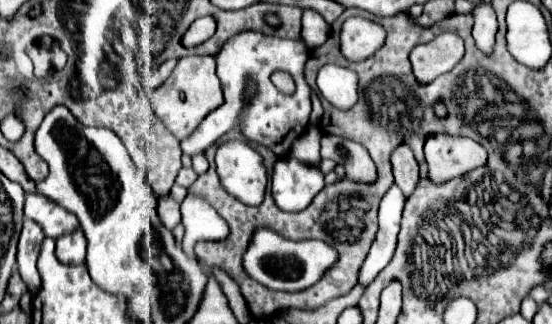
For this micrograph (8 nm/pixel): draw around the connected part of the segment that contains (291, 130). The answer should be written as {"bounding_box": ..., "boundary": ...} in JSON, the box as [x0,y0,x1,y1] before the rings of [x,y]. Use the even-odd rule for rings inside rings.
{"bounding_box":[181,30,311,156],"boundary":[[[243,30],[229,38],[221,50],[215,54],[217,60],[217,76],[223,86],[223,96],[225,102],[209,112],[203,122],[197,126],[197,130],[181,140],[181,152],[187,156],[195,156],[205,152],[211,144],[215,144],[225,132],[229,130],[239,130],[247,140],[257,142],[273,150],[275,156],[287,156],[289,148],[295,138],[299,138],[309,124],[309,114],[311,114],[311,90],[303,78],[303,66],[309,56],[309,48],[305,46],[303,40],[285,40],[279,36],[265,36],[263,32],[249,32]],[[275,70],[287,70],[291,72],[297,90],[295,96],[285,96],[281,94],[273,82],[269,80]],[[249,80],[255,82],[255,92],[247,100],[247,88]]]}

